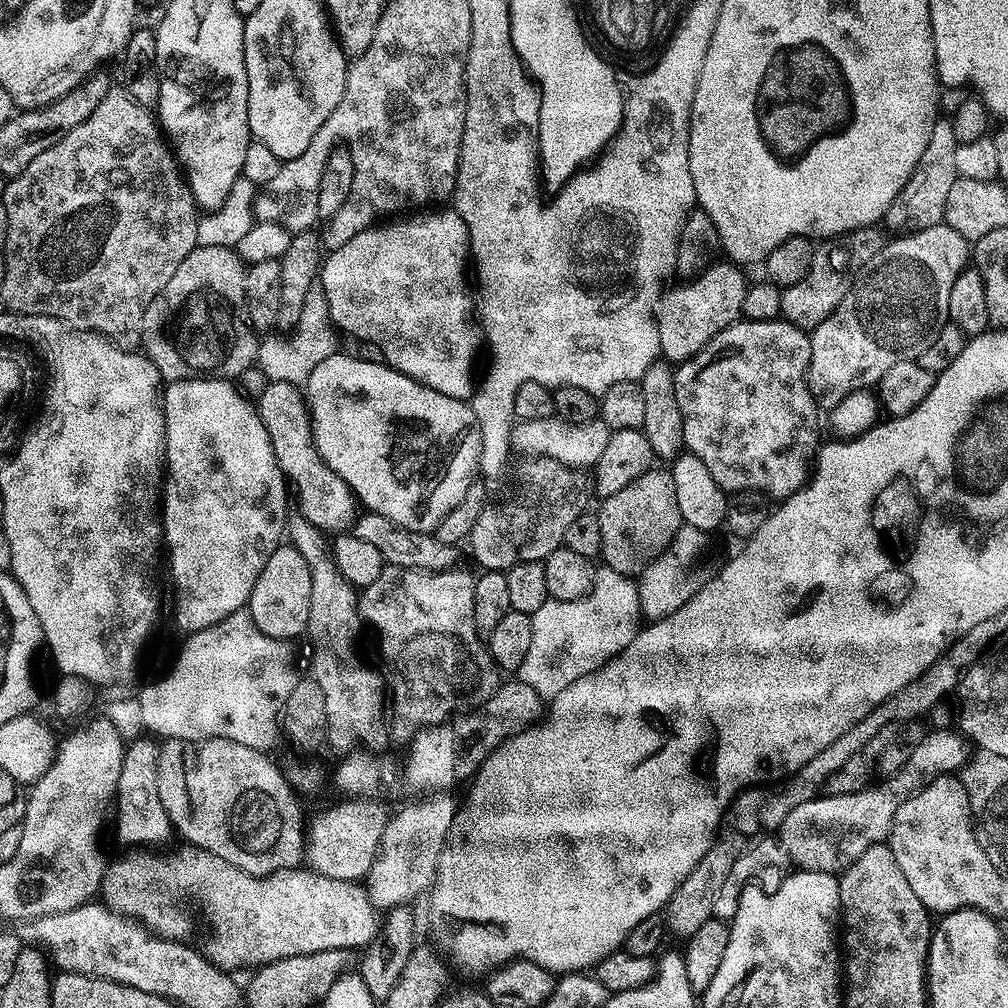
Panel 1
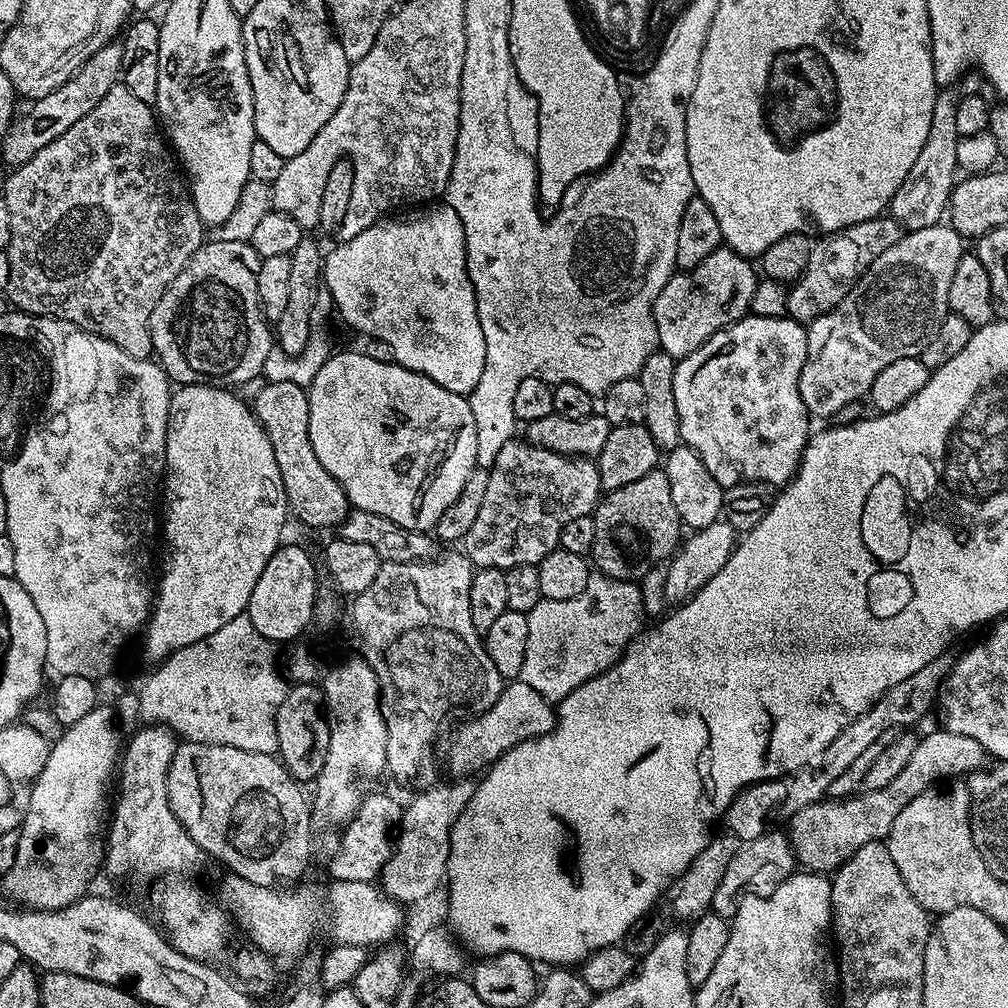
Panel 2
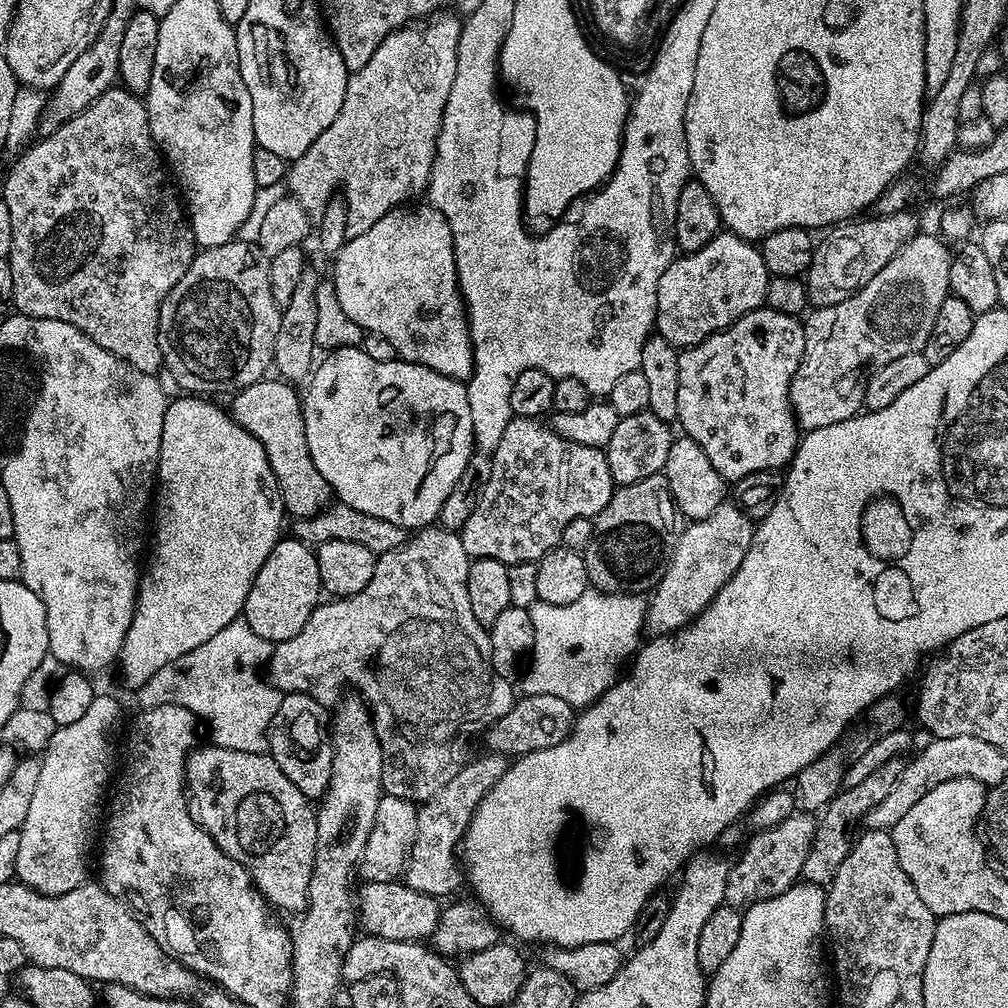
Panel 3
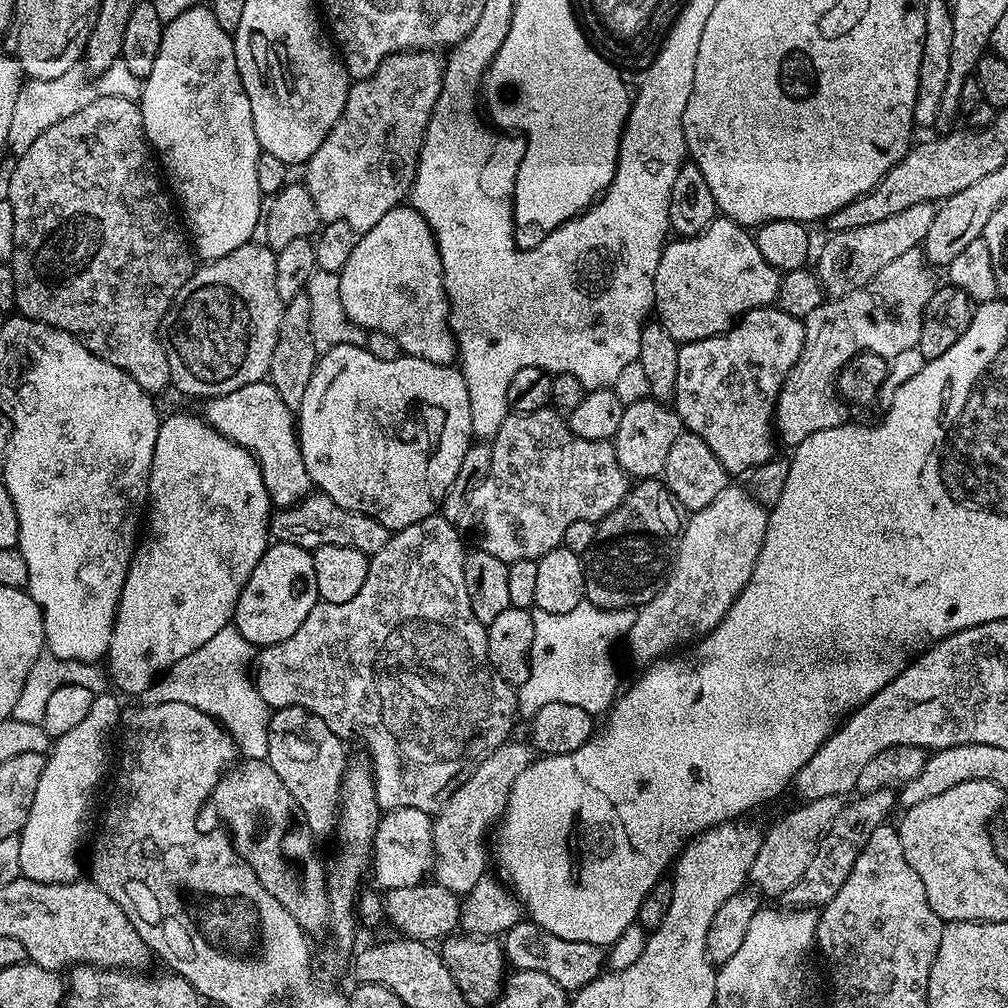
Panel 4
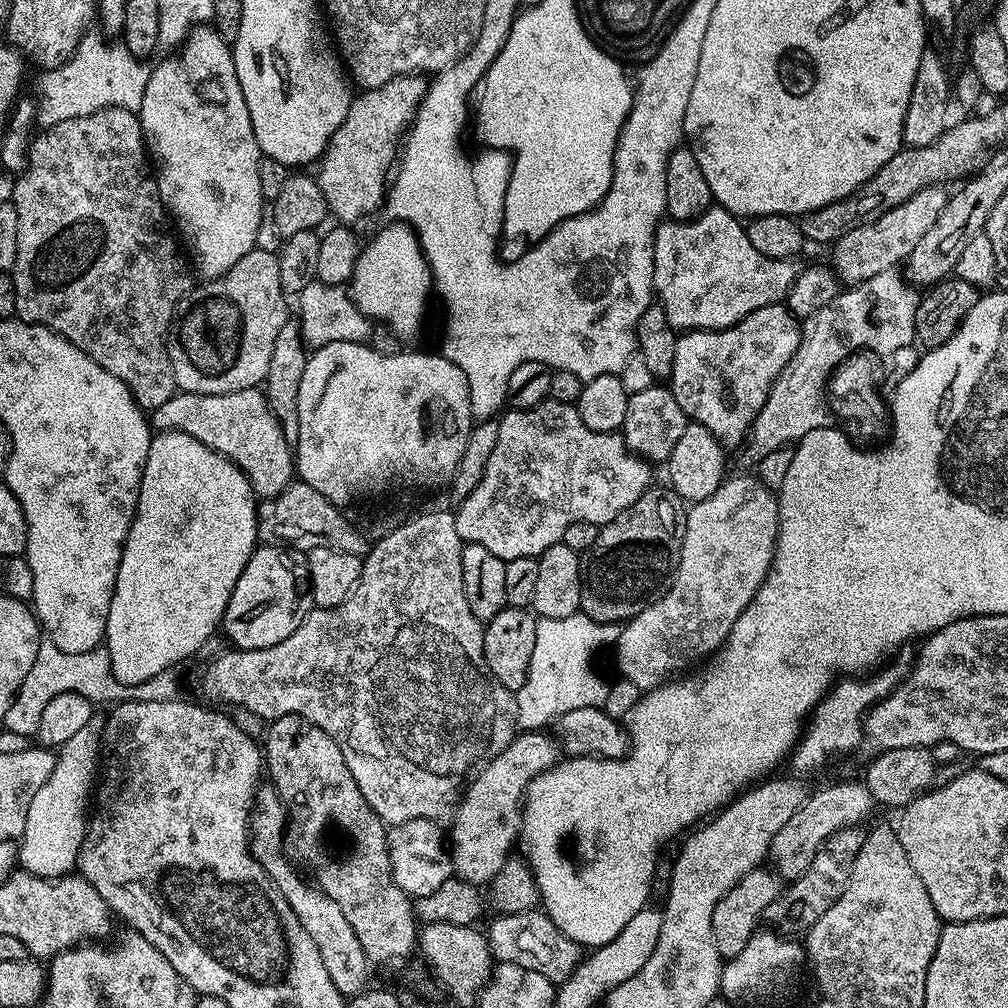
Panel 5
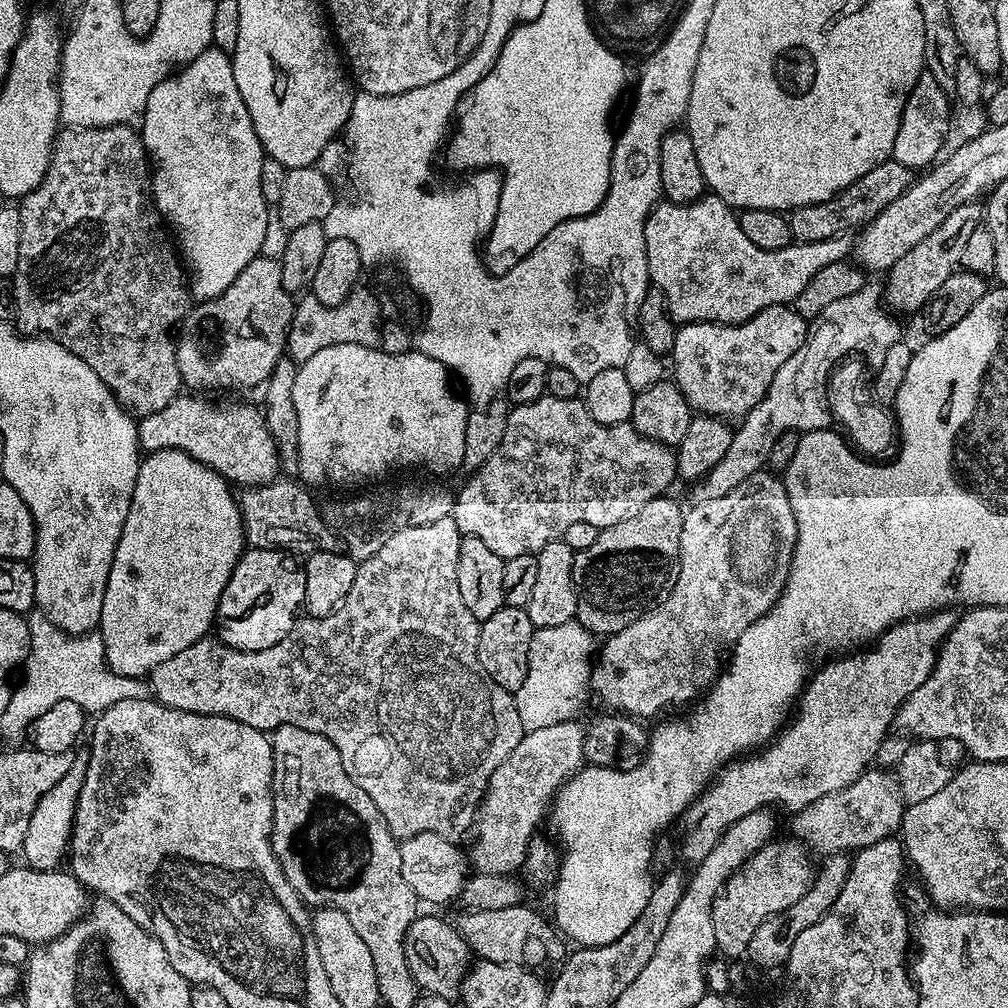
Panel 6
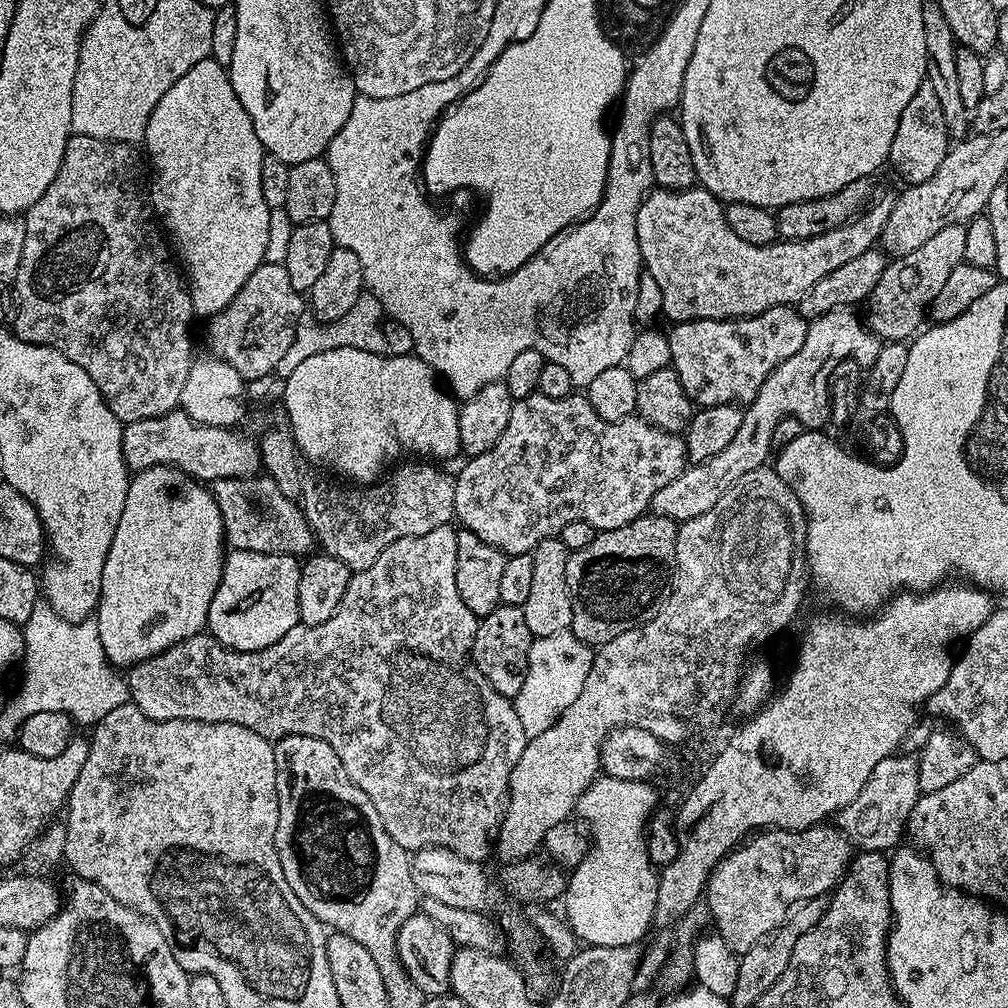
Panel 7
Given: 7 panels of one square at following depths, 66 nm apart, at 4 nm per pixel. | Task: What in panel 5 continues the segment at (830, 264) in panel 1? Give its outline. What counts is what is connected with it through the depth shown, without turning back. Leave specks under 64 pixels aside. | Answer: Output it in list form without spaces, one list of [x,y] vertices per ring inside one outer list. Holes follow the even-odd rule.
[[[943,187],[923,188],[914,194],[914,198],[906,198],[902,206],[894,206],[894,210],[882,214],[878,222],[870,222],[870,226],[858,226],[858,230],[850,230],[835,244],[831,245],[831,267],[845,285],[861,284],[874,274],[882,274],[882,270],[890,270],[903,265],[908,256],[918,246],[918,242],[938,222],[938,214],[946,206],[949,193]]]

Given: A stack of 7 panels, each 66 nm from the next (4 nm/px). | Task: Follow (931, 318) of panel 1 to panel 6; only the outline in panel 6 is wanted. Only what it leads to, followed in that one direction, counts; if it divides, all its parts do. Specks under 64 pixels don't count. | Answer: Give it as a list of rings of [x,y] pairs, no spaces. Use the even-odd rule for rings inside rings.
[[[865,283],[858,294],[850,294],[850,298],[841,298],[839,302],[826,306],[822,314],[810,321],[802,346],[798,346],[798,350],[794,350],[794,354],[782,362],[782,370],[774,374],[774,382],[770,382],[770,390],[766,390],[762,402],[758,402],[758,406],[754,406],[754,410],[750,410],[739,421],[722,462],[718,462],[714,470],[691,485],[691,499],[699,502],[730,494],[738,482],[746,482],[750,474],[761,471],[767,465],[770,446],[774,446],[783,432],[803,434],[828,428],[834,420],[827,400],[829,373],[835,365],[853,354],[873,352],[876,358],[883,358],[890,346],[902,340],[900,324],[895,319],[899,320],[882,303],[879,283]]]

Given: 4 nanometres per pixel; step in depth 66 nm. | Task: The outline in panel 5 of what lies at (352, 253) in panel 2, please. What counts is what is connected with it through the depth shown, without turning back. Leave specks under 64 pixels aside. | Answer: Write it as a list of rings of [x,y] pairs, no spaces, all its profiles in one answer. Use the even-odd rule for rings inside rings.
[[[403,222],[387,225],[372,241],[360,249],[350,281],[350,295],[362,314],[383,327],[392,329],[401,340],[411,342],[424,328],[424,315],[428,312],[428,295],[434,292],[432,271],[428,259],[420,248],[415,231]]]

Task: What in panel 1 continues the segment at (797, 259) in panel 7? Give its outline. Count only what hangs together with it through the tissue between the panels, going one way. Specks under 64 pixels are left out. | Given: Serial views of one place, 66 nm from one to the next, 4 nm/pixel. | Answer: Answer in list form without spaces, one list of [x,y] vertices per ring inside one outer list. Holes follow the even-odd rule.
[[[717,262],[709,266],[701,276],[691,277],[687,282],[680,282],[677,288],[669,287],[660,293],[660,300],[656,303],[656,325],[660,356],[667,363],[673,366],[683,364],[690,357],[699,354],[718,333],[736,323],[742,313],[742,298],[746,298],[750,287],[749,281],[744,281],[744,276],[739,271],[743,272],[735,263]]]

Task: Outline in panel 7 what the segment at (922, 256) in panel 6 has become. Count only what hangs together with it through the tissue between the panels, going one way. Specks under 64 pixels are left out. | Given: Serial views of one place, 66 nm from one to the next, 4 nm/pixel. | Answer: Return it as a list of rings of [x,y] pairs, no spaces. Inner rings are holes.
[[[951,224],[922,242],[918,250],[910,250],[910,254],[889,259],[882,270],[882,278],[878,278],[878,286],[874,286],[866,301],[866,324],[870,331],[884,342],[907,341],[925,323],[934,298],[945,281],[949,280],[954,268],[964,263],[965,254],[964,224]]]

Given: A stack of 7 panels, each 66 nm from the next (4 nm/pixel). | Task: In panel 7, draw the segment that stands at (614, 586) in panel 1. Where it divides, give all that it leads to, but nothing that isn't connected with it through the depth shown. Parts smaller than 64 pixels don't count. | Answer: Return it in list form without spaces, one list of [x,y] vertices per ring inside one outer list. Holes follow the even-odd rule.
[[[570,630],[533,639],[526,682],[522,682],[522,690],[514,697],[522,730],[529,738],[542,734],[567,708],[574,706],[574,698],[582,694],[582,682],[586,682],[586,674],[590,674],[593,655],[593,649]]]

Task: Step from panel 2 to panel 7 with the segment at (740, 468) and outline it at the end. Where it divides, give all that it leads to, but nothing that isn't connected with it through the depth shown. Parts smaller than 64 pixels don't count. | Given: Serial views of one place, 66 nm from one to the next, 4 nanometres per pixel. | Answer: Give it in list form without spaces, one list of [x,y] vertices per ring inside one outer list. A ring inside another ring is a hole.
[[[785,306],[782,308],[771,308],[757,316],[741,316],[738,320],[681,320],[671,325],[672,332],[667,333],[670,342],[670,354],[672,355],[671,367],[678,374],[678,378],[682,378],[682,390],[686,390],[686,394],[692,399],[693,405],[705,408],[706,406],[722,406],[723,404],[739,404],[747,406],[751,404],[753,398],[758,394],[758,390],[762,390],[762,382],[766,382],[766,378],[770,378],[770,374],[774,374],[774,370],[782,362],[786,362],[786,358],[791,358],[793,354],[798,354],[798,349],[802,347],[802,342],[806,342],[806,334],[808,333],[809,321],[804,319],[804,315],[795,307]]]

